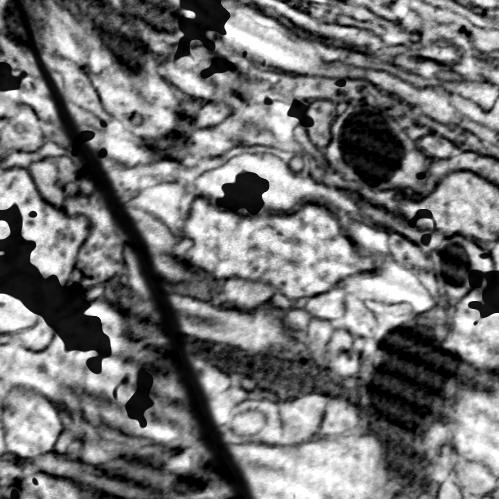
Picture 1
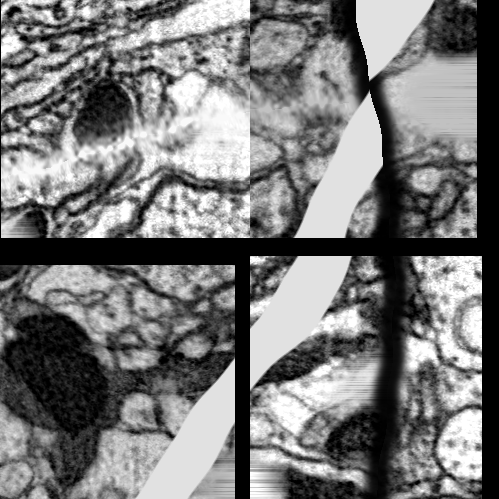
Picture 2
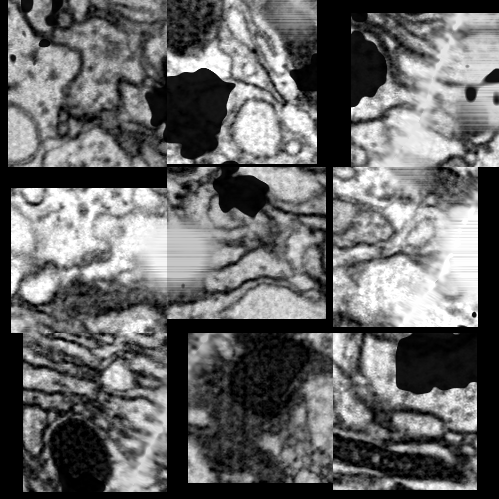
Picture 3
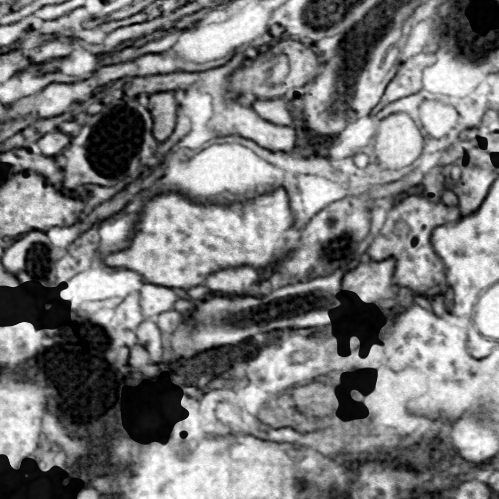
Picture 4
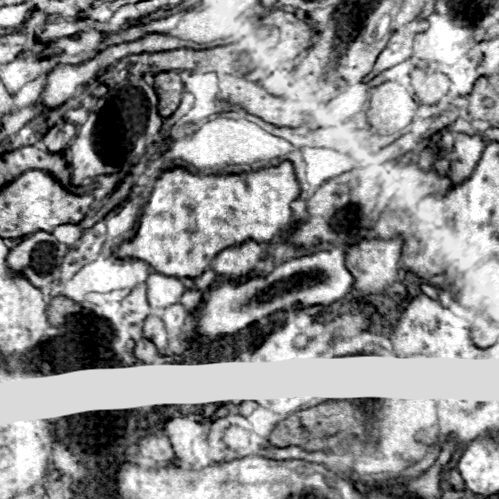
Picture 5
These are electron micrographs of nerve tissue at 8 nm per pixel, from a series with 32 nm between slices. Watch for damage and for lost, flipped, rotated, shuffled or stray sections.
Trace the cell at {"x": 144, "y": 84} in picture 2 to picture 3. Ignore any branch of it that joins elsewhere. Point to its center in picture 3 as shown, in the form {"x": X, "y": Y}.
{"x": 33, "y": 421}

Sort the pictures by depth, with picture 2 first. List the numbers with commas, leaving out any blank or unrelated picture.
2, 1, 5, 4, 3

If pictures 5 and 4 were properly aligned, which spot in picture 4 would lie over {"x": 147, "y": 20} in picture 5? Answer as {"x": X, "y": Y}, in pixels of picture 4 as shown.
{"x": 142, "y": 42}

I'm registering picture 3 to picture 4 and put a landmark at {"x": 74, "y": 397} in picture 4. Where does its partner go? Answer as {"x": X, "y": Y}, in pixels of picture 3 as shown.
{"x": 273, "y": 391}

